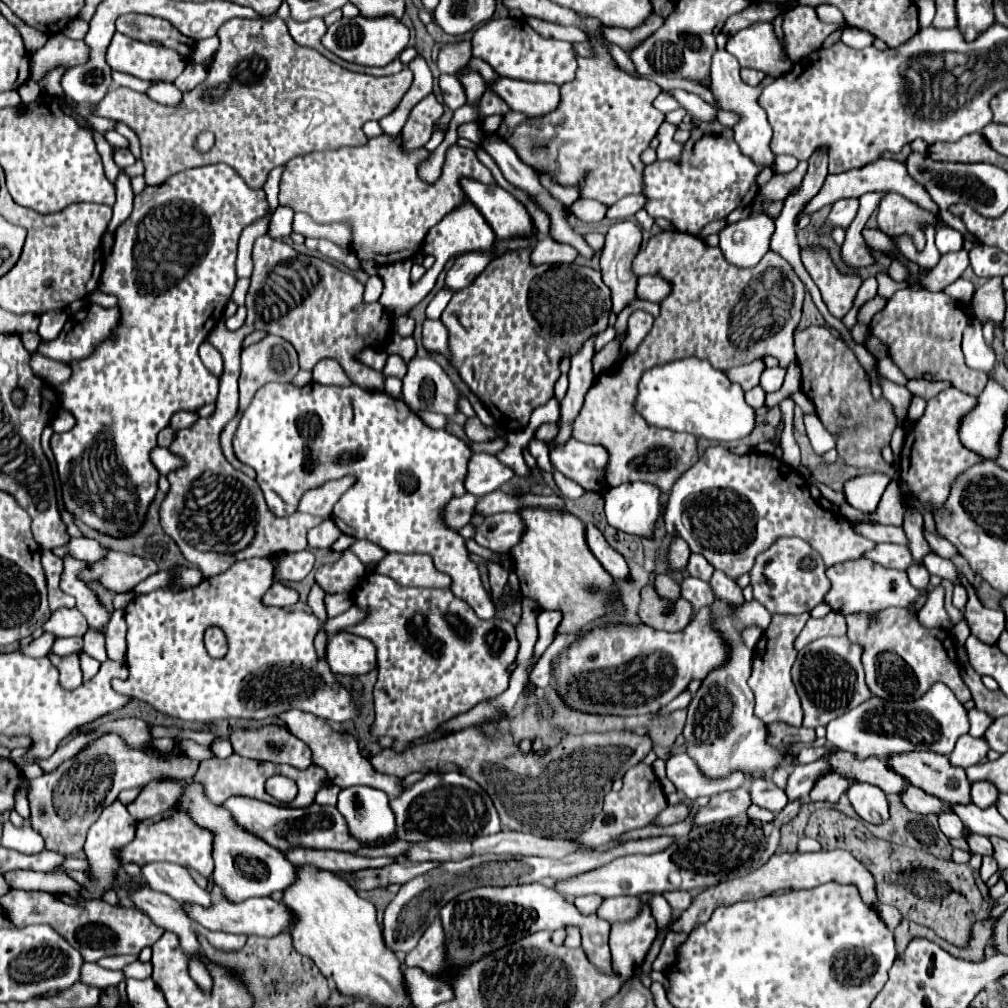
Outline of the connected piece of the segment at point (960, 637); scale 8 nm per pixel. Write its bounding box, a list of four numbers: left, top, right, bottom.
[951,618,970,646]

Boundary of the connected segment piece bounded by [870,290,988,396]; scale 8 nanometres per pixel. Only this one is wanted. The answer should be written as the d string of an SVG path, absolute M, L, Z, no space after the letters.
M898 290L888 302L886 308L874 314L870 322L870 332L878 340L888 346L890 360L902 370L908 380L930 380L940 382L948 380L954 388L968 396L980 394L984 390L988 376L986 372L972 370L964 362L964 354L960 348L962 332L968 326L968 316L962 306L952 300L948 294L932 294L932 292L914 292L914 290Z

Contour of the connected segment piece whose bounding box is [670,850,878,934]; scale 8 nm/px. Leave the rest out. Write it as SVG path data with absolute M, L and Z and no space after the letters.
M820 850L814 854L802 854L802 852L778 852L774 854L768 864L764 864L760 870L754 870L754 874L748 874L744 878L736 878L736 880L728 880L728 882L720 882L712 888L706 888L704 892L696 894L690 908L684 910L670 926L672 932L686 932L690 934L696 926L708 922L710 914L718 908L718 906L730 906L736 904L740 900L758 900L762 896L768 896L770 892L782 890L782 888L816 888L820 884L828 884L828 882L836 882L836 884L852 884L858 888L860 898L864 900L864 904L868 906L876 906L878 898L876 898L876 890L874 890L874 878L872 874L846 850Z

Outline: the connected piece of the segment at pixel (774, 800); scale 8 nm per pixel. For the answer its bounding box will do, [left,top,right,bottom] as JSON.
[750,780,788,814]

